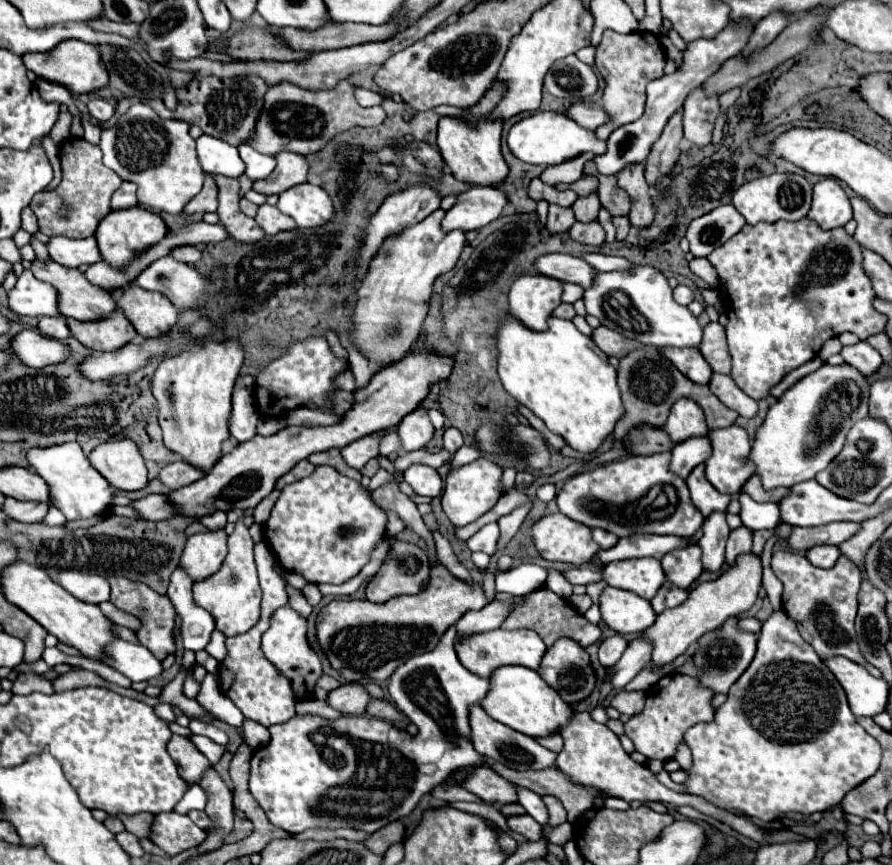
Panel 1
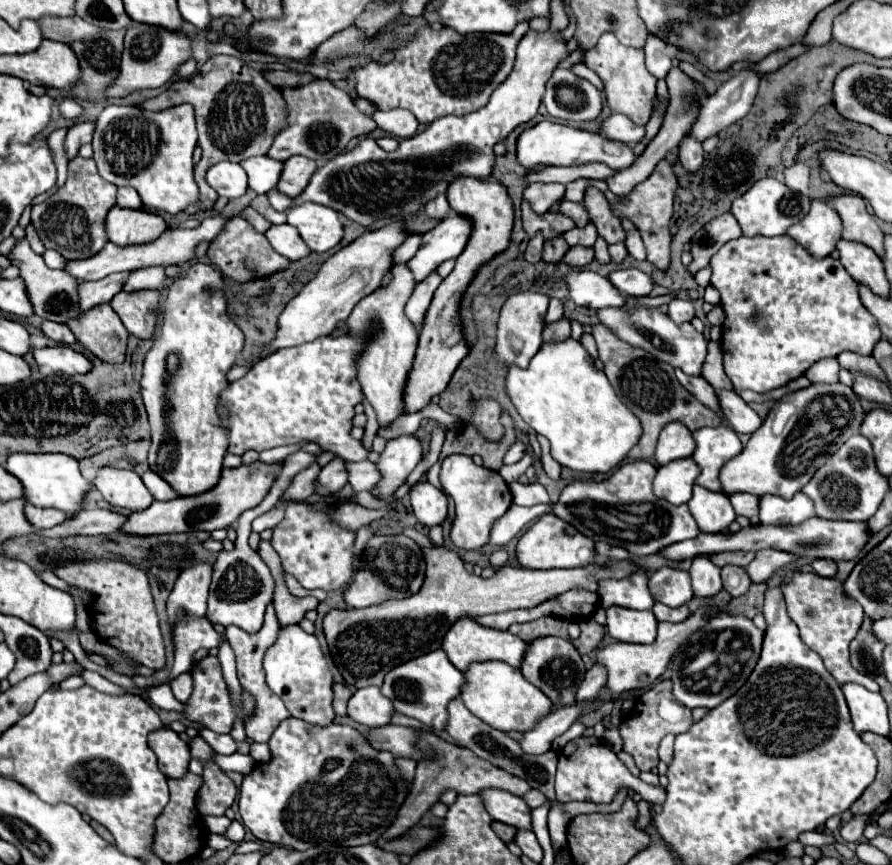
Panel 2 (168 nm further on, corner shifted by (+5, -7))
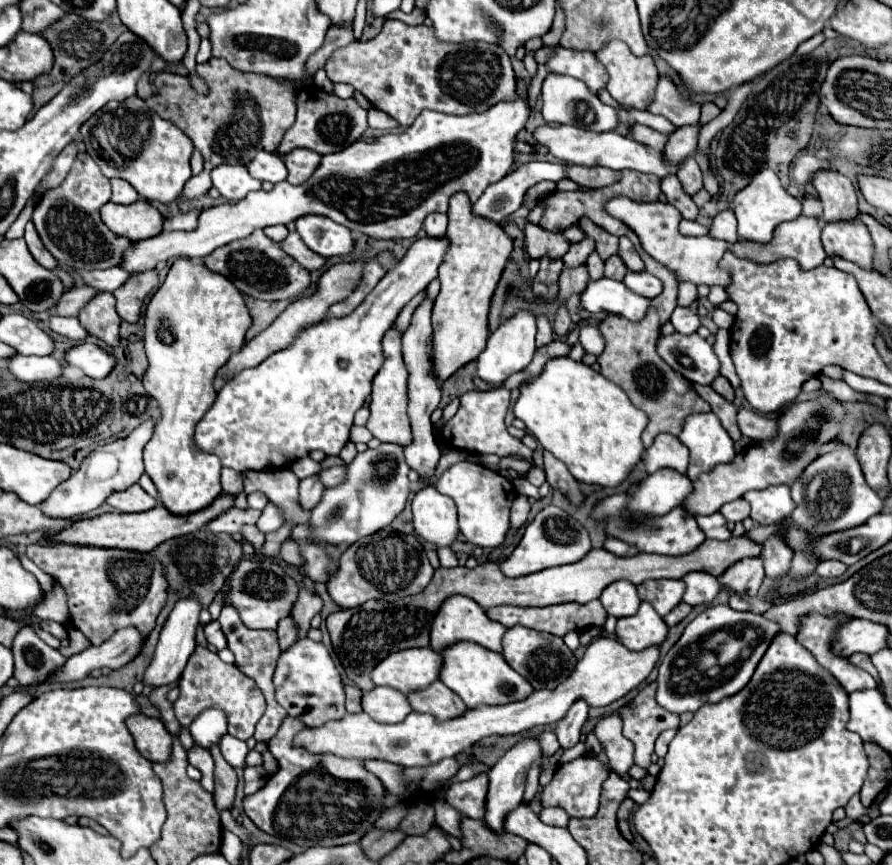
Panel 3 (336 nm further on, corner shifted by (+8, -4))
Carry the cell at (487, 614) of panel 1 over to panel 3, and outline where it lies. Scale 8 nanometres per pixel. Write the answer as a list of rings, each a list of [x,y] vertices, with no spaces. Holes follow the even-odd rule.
[[[591,601],[587,605],[581,603],[561,603],[561,605],[549,605],[549,607],[513,607],[513,605],[501,605],[501,607],[493,607],[487,609],[487,617],[493,621],[503,623],[505,627],[513,627],[513,625],[523,625],[535,631],[547,631],[553,633],[557,637],[563,637],[567,631],[581,631],[585,627],[603,627],[605,623],[605,609],[601,605],[601,601]]]

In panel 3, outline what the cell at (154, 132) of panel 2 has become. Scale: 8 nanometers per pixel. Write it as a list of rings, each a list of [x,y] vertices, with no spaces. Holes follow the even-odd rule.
[[[139,97],[111,101],[91,115],[81,125],[81,141],[105,177],[129,181],[145,201],[173,203],[191,177],[191,139],[173,123],[167,123],[167,119],[155,115]]]

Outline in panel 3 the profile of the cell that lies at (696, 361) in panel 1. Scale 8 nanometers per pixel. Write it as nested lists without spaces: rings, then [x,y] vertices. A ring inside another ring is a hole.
[[[691,383],[691,385],[695,387],[697,395],[701,395],[701,399],[705,399],[705,401],[711,405],[713,413],[719,417],[721,425],[727,429],[727,433],[731,435],[731,439],[739,441],[739,439],[741,439],[741,431],[739,431],[737,421],[735,421],[735,405],[733,405],[731,401],[723,399],[723,397],[721,397],[717,391],[713,391],[709,385],[707,385],[707,387],[703,387],[703,385],[699,385],[699,383]]]

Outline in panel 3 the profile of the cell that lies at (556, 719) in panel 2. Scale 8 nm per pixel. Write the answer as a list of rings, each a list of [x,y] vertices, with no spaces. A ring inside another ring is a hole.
[[[523,737],[517,741],[491,769],[489,769],[489,793],[487,793],[487,813],[485,813],[485,823],[493,831],[503,831],[503,817],[515,809],[523,801],[523,789],[525,789],[525,779],[527,771],[531,769],[533,761],[541,757],[541,745],[537,737]]]

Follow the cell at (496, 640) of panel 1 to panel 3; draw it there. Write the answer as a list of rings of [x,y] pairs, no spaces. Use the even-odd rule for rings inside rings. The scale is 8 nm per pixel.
[[[455,595],[455,597],[449,597],[437,611],[435,619],[433,619],[433,625],[431,625],[431,647],[435,651],[445,651],[447,647],[459,643],[459,641],[471,641],[471,643],[477,643],[489,651],[495,651],[495,653],[501,653],[503,651],[503,635],[505,635],[505,627],[497,621],[491,621],[487,615],[485,615],[485,609],[481,609],[475,601],[471,601],[469,597],[463,597],[463,595]]]

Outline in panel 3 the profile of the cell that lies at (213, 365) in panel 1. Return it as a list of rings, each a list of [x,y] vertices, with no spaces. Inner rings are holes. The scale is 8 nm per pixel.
[[[175,259],[163,285],[151,297],[145,311],[145,353],[149,367],[143,375],[145,391],[159,403],[161,419],[155,425],[153,437],[143,451],[145,471],[159,489],[159,501],[177,515],[187,515],[199,511],[221,493],[221,461],[217,455],[199,451],[193,441],[195,425],[201,421],[205,411],[215,401],[217,391],[213,389],[213,379],[217,371],[227,363],[231,353],[237,353],[245,343],[245,333],[251,325],[251,315],[245,307],[239,289],[223,275],[209,271],[201,261]]]

